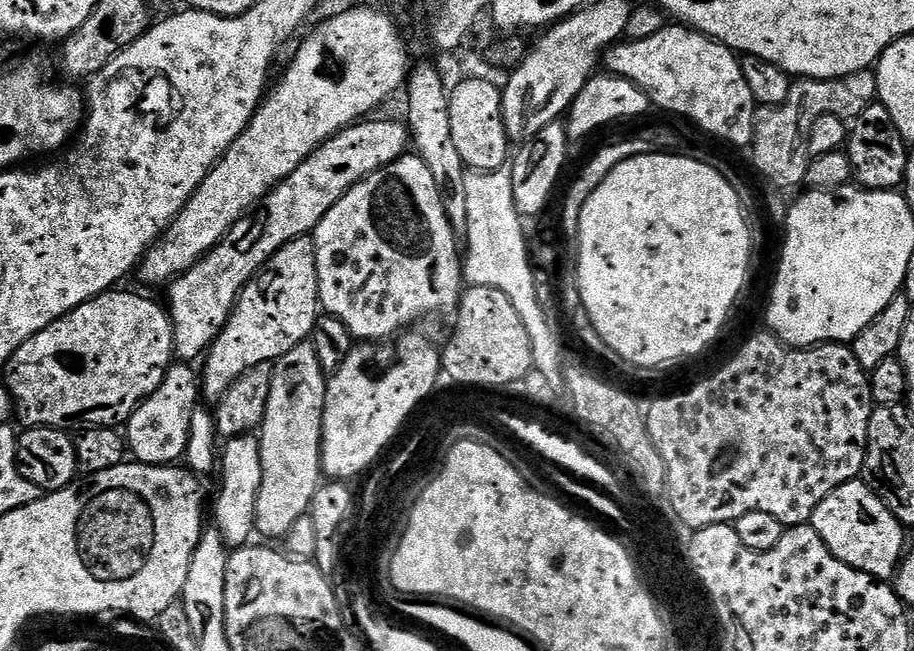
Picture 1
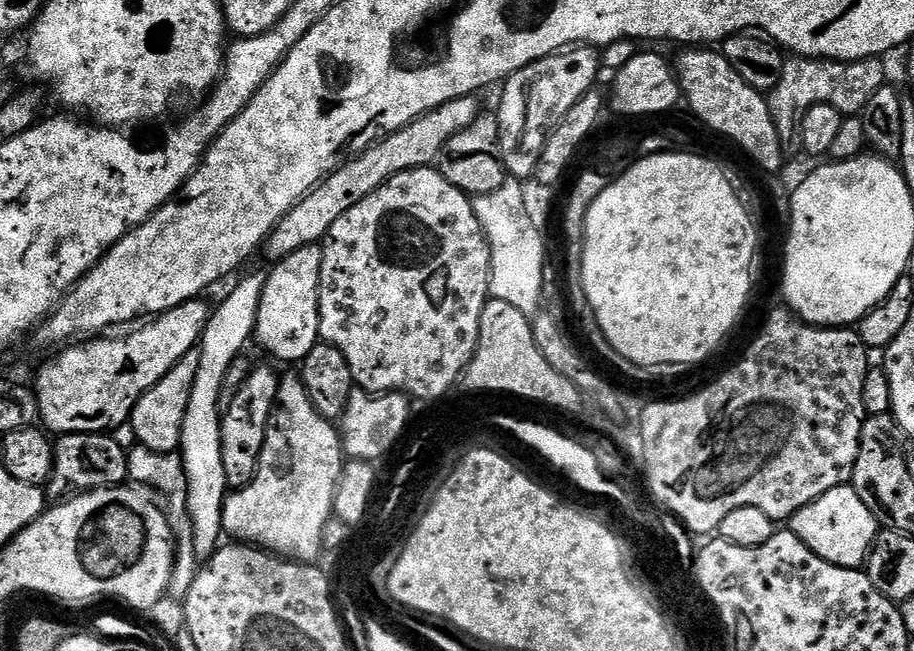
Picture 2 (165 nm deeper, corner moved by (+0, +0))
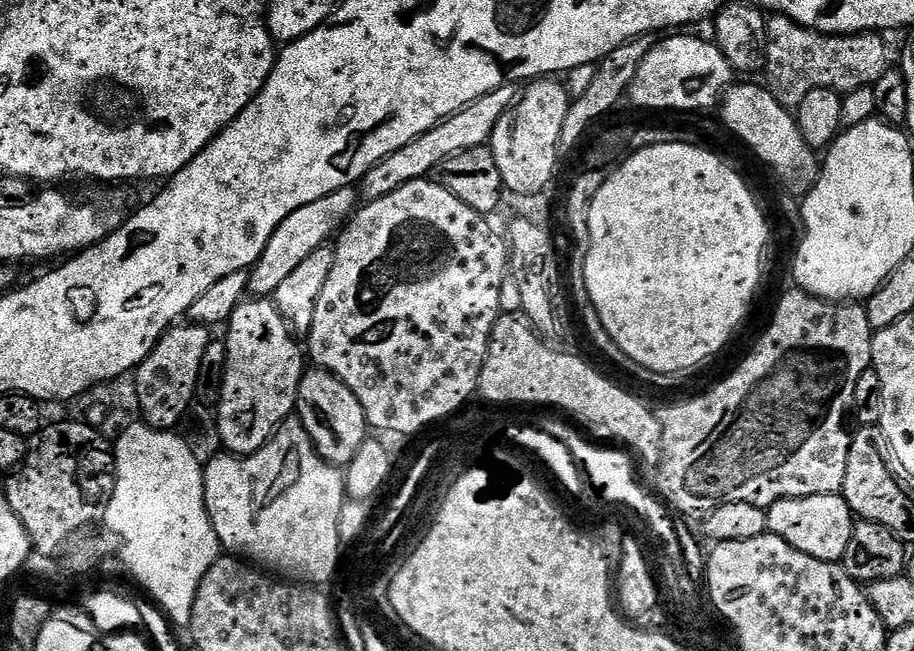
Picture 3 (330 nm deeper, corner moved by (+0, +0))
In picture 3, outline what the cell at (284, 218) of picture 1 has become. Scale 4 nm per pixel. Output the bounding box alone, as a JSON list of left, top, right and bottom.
[362,84,517,201]

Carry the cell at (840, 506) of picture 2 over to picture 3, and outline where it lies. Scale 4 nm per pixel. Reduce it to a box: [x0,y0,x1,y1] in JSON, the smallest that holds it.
[766,495,854,564]

